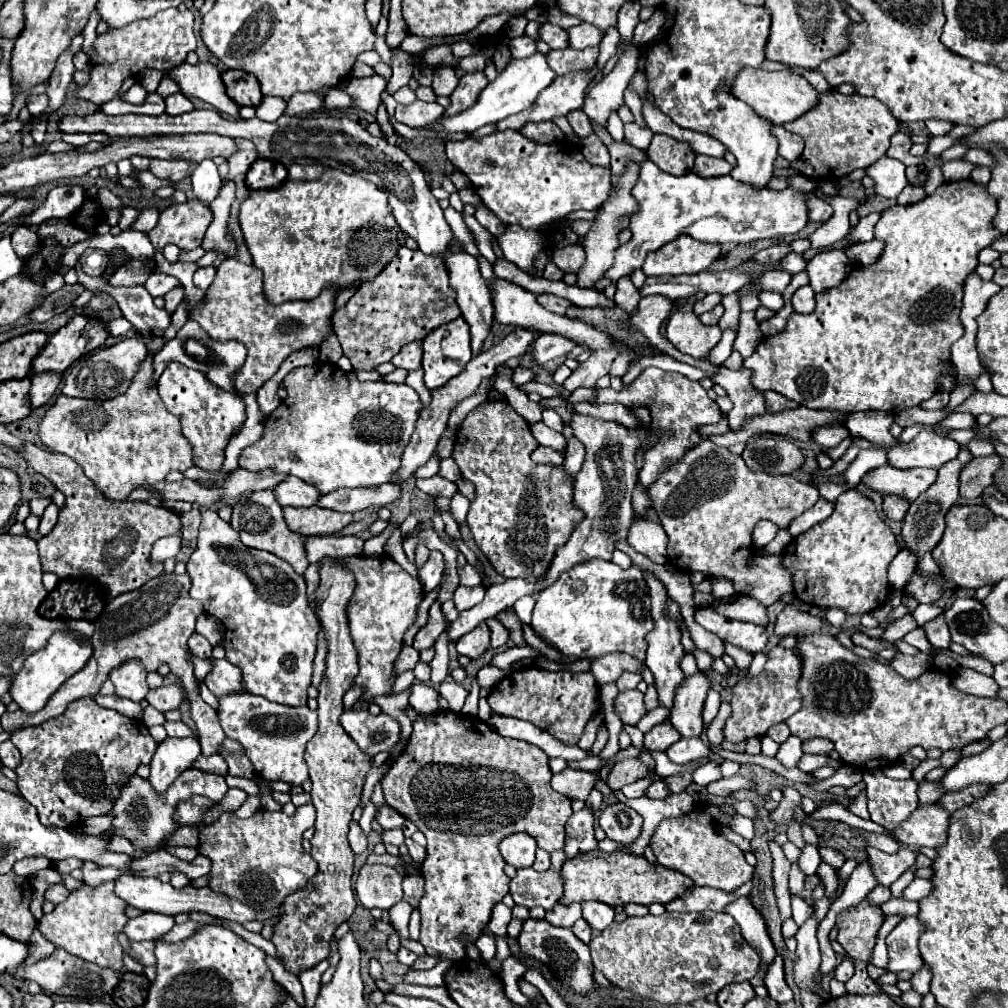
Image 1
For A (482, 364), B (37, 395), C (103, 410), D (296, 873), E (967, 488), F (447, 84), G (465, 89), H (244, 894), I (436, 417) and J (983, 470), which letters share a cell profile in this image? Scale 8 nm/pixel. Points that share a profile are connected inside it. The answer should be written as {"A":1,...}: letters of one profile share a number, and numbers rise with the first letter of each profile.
{"A":1,"B":2,"C":3,"D":4,"E":5,"F":6,"G":7,"H":4,"I":1,"J":5}

